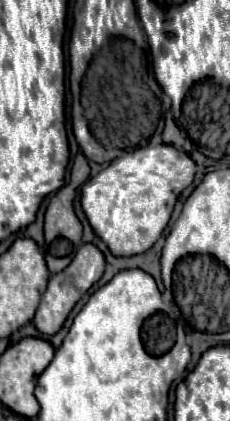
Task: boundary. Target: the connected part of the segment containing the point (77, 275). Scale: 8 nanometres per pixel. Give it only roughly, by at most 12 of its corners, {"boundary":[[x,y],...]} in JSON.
{"boundary":[[81,245],[51,275],[33,325],[43,335],[63,327],[75,303],[101,279],[103,253]]}

